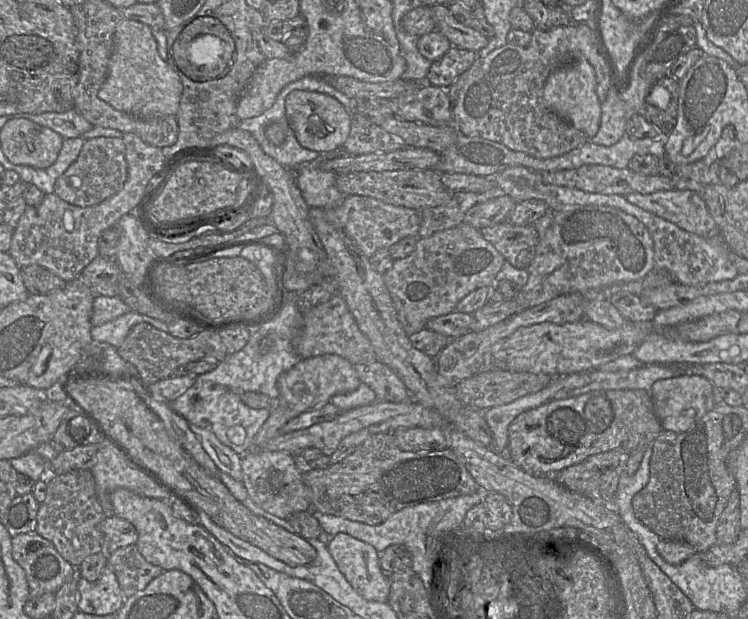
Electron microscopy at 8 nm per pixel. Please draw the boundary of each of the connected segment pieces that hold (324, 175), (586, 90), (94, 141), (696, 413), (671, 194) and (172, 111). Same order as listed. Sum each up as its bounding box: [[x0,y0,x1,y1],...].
[[296,150,345,208],[543,59,602,139],[54,138,127,206],[650,374,714,433],[625,189,725,243],[98,19,183,117]]

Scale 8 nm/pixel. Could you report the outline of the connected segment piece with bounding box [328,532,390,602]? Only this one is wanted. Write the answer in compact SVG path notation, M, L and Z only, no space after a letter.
M340 532L330 540L328 550L339 570L359 595L369 601L388 602L390 593L389 575L381 569L380 553L372 545L347 533Z

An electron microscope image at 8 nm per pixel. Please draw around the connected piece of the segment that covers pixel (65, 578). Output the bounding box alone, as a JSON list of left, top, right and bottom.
[12,531,80,597]

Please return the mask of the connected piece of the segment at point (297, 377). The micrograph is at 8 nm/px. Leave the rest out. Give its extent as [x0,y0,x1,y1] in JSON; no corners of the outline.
[252,354,361,448]

